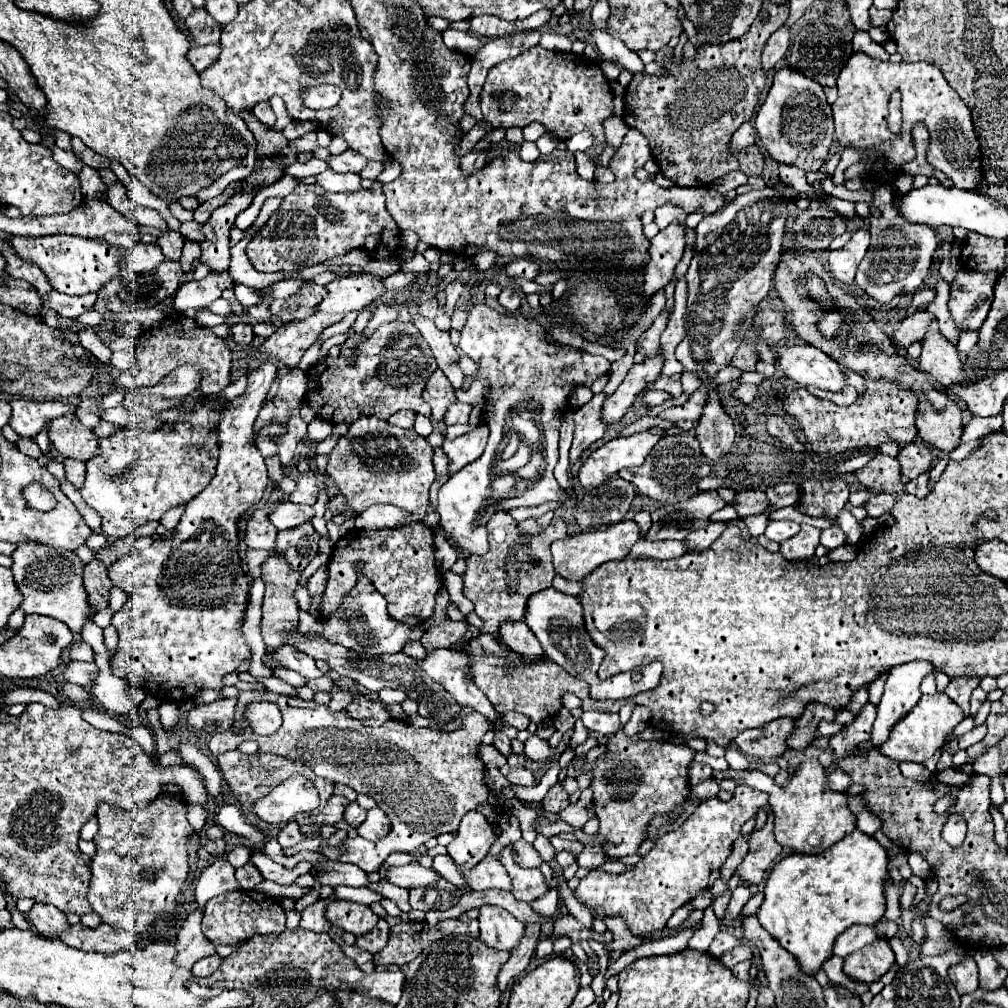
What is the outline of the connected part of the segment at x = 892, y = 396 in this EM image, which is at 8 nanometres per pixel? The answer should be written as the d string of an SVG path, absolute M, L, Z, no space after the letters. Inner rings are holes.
M866 378L864 392L852 406L840 408L828 400L814 398L804 388L786 392L784 410L792 416L812 450L822 458L834 458L846 450L878 450L884 442L896 442L898 446L906 446L914 442L918 430L914 424L914 414L918 410L918 398L912 398L912 390L906 384L890 382L890 380L870 380Z

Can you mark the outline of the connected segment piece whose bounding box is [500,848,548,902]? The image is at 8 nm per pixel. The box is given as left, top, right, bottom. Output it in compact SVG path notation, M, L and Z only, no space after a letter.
M504 848L500 854L500 862L504 864L506 872L512 878L512 894L516 900L522 902L532 902L536 898L540 898L542 894L548 892L548 884L542 876L542 872L538 868L532 870L522 870L516 862L514 862L516 854L510 848Z

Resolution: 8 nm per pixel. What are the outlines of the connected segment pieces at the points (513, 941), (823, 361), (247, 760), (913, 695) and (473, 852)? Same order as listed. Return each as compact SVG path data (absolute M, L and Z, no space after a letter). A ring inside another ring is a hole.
M498 906L480 908L480 940L494 950L514 950L524 936L524 924Z
M774 344L772 352L776 354L786 378L800 386L816 386L832 392L838 392L846 386L846 378L840 374L838 362L816 346Z
M232 750L232 752L224 752L218 756L218 768L222 772L222 778L224 782L230 786L232 794L236 796L236 800L240 802L242 806L242 812L250 812L250 806L256 798L268 794L268 790L276 788L284 778L296 774L296 772L302 772L302 775L308 779L314 778L312 776L312 769L308 766L304 766L302 762L294 762L294 760L288 760L288 758L282 758L282 756L276 756L276 754L242 754L240 750Z
M910 662L890 670L884 696L878 704L878 716L874 722L872 738L868 740L868 750L878 748L890 736L890 730L900 722L920 700L920 682L926 674L934 672L928 662Z
M468 812L460 822L456 838L446 846L448 856L464 870L474 868L488 854L494 840L496 832L492 824L480 812Z

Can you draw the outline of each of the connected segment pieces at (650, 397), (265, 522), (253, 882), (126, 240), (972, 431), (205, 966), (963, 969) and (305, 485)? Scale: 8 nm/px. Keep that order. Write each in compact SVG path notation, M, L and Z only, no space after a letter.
M650 390L650 392L642 394L642 396L644 396L644 404L646 404L646 406L658 406L658 404L670 400L670 394L660 392L660 390Z
M256 512L248 520L248 532L246 532L246 544L248 548L268 548L272 550L272 542L276 542L278 530L272 526L268 516L264 512Z
M248 862L246 866L242 866L242 868L236 870L236 880L238 880L238 884L240 884L242 890L254 890L264 878L262 878L260 870L252 862Z
M110 232L110 234L104 236L104 240L110 242L110 244L114 244L114 246L122 246L122 248L130 250L140 240L140 236L136 236L136 234L112 234Z
M1002 412L992 418L973 417L972 422L964 428L964 438L962 442L970 442L976 438L982 438L984 434L1000 432L1000 426L1003 426Z
M212 954L208 958L202 958L200 962L196 962L196 966L192 966L192 974L194 976L208 976L208 974L214 974L220 966L222 958L218 954Z
M968 954L964 958L964 962L960 962L958 966L950 968L950 980L954 982L956 990L960 996L964 994L972 994L978 990L978 974L976 974L976 962L972 958L972 954Z
M308 472L308 474L300 476L298 486L296 486L294 494L290 496L290 502L294 502L294 504L306 504L306 506L312 506L312 504L316 504L318 494L320 494L320 488L318 488L318 484L316 484L314 476Z

